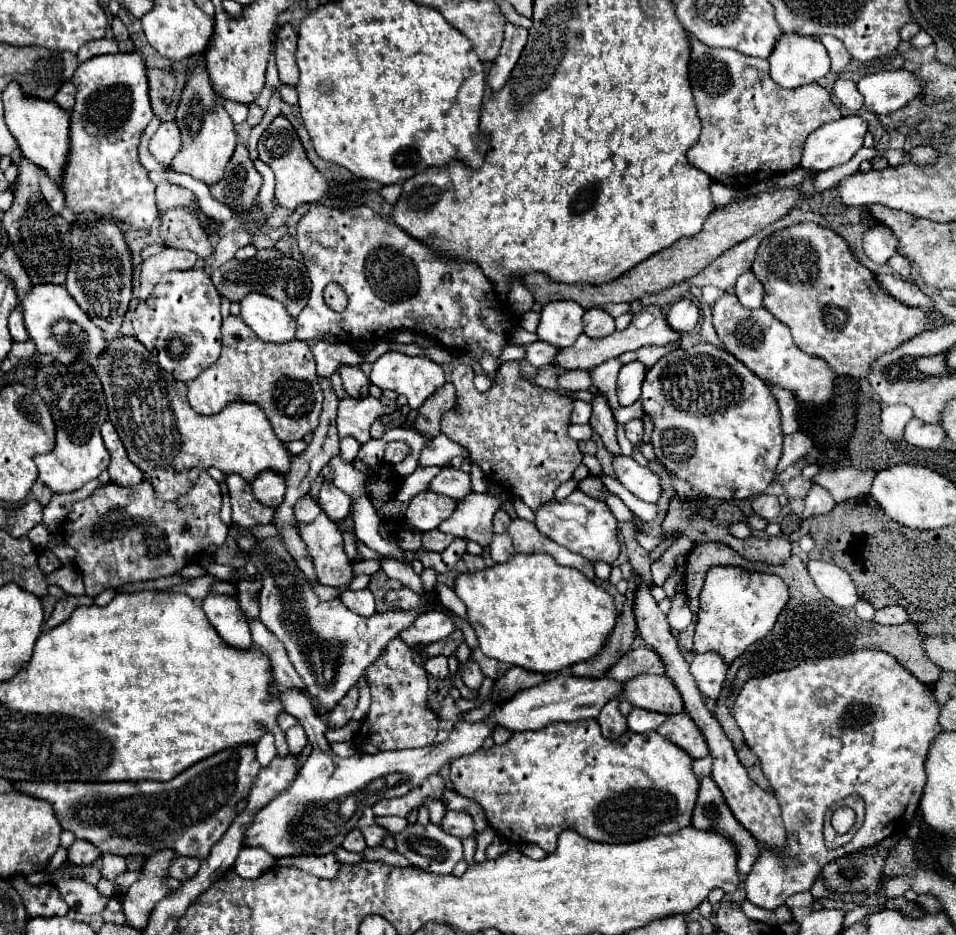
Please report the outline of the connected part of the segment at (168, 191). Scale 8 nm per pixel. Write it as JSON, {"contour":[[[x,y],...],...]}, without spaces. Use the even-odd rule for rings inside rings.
{"contour":[[[162,182],[156,186],[156,206],[160,212],[172,210],[178,206],[194,206],[194,204],[196,204],[196,196],[186,188],[180,188],[168,182]]]}

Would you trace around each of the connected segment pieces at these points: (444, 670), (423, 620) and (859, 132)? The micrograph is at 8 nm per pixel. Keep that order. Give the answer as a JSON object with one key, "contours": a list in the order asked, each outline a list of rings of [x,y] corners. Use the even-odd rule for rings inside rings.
{"contours":[[[[434,656],[434,658],[426,658],[424,662],[424,668],[430,676],[434,678],[448,678],[450,676],[450,670],[448,670],[448,658],[446,656]]],[[[430,610],[430,614],[422,614],[414,620],[414,624],[406,630],[400,632],[400,638],[408,644],[414,646],[414,642],[438,642],[442,638],[448,638],[456,630],[454,620],[446,616],[442,610]]],[[[844,116],[820,126],[808,136],[800,166],[820,172],[848,162],[862,148],[866,132],[868,124],[860,116]]]]}

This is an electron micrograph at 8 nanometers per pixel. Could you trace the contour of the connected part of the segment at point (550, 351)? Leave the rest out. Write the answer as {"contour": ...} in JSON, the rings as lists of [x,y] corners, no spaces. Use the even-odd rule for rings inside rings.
{"contour":[[[538,340],[538,342],[526,346],[526,358],[524,358],[524,362],[530,362],[530,364],[534,364],[538,368],[546,368],[546,366],[554,364],[556,352],[558,352],[558,348],[550,346],[548,342]]]}

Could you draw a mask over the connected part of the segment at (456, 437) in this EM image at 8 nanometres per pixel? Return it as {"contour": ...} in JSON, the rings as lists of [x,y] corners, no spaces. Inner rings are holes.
{"contour":[[[504,362],[494,376],[494,384],[486,392],[478,392],[474,388],[472,368],[468,364],[458,364],[452,370],[450,382],[456,386],[456,406],[442,416],[442,434],[460,444],[490,482],[502,486],[510,496],[520,498],[528,508],[538,510],[538,506],[550,502],[554,490],[572,478],[572,472],[580,466],[584,456],[578,450],[578,442],[566,434],[566,426],[570,426],[570,406],[574,406],[574,400],[566,392],[542,388],[524,378],[520,374],[520,362]]]}

